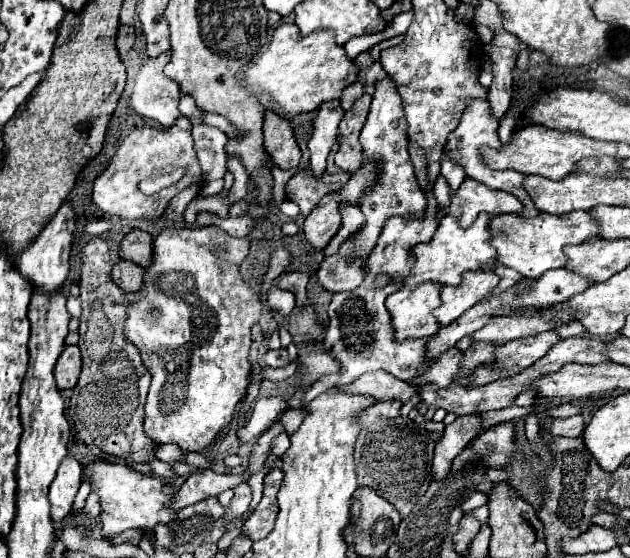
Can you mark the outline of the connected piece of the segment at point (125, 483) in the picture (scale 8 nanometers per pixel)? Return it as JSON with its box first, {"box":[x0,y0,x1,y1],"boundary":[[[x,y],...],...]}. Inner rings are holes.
{"box":[84,460,176,536],"boundary":[[[106,460],[88,462],[84,466],[84,480],[90,482],[92,490],[98,494],[100,502],[100,522],[102,522],[102,534],[112,536],[120,534],[130,528],[148,528],[154,530],[156,524],[168,524],[174,520],[176,512],[170,508],[164,508],[166,502],[172,500],[174,490],[172,486],[166,486],[156,476],[146,476],[126,464],[112,464]]]}

